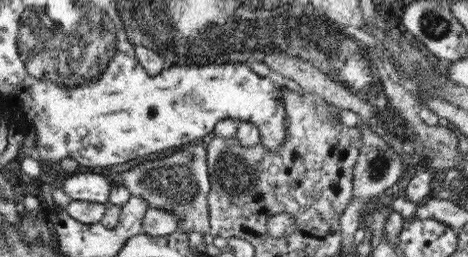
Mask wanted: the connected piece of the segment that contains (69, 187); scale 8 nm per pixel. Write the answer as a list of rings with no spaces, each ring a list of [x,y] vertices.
[[[75,173],[64,182],[62,189],[72,200],[109,204],[113,179],[104,173]]]

